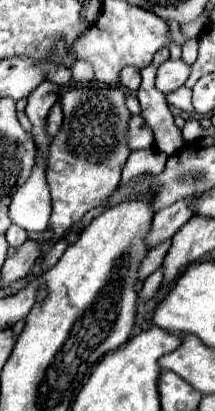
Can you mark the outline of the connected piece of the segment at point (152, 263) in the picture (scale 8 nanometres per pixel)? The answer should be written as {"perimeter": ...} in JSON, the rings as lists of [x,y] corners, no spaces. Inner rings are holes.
{"perimeter":[[[165,241],[163,245],[159,245],[159,247],[155,247],[153,251],[149,251],[149,255],[141,261],[141,267],[139,267],[139,281],[143,281],[143,279],[149,277],[155,269],[161,267],[161,261],[163,261],[167,249],[169,249],[169,241]]]}

